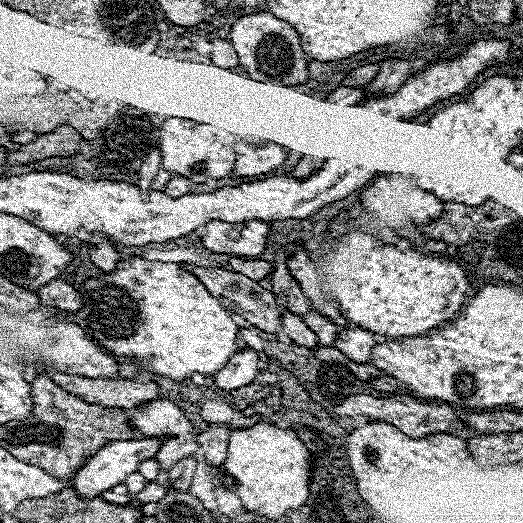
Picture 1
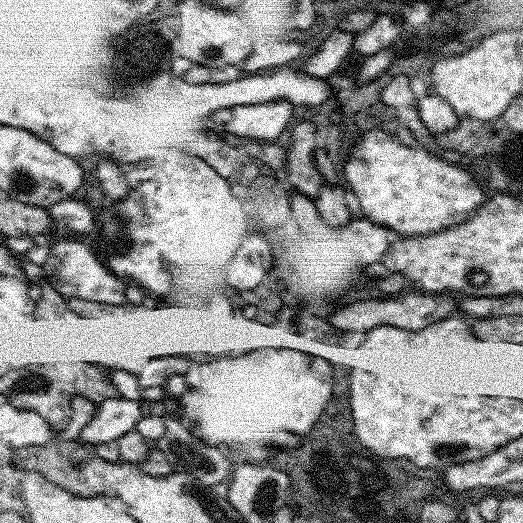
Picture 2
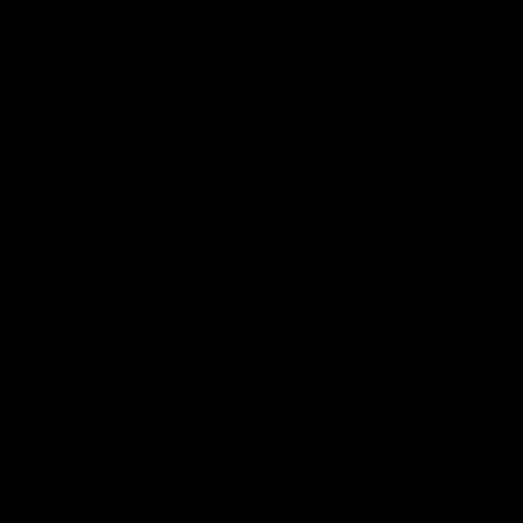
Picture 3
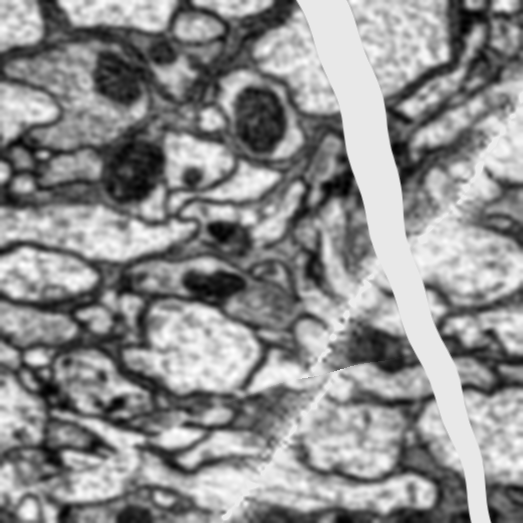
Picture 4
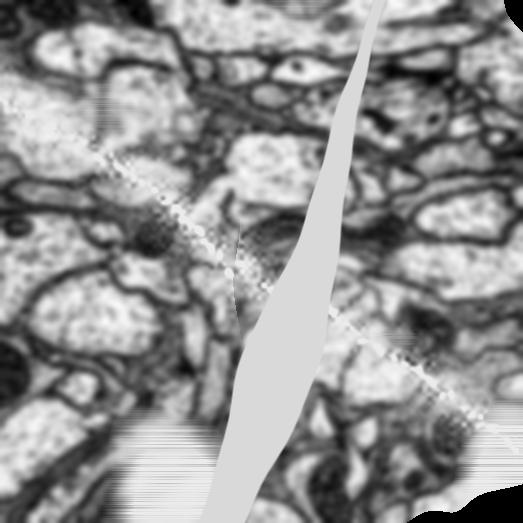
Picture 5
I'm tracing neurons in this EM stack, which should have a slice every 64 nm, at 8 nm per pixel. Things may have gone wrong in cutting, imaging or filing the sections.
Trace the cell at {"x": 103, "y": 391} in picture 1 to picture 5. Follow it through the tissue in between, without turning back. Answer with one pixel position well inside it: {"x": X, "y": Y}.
{"x": 271, "y": 95}

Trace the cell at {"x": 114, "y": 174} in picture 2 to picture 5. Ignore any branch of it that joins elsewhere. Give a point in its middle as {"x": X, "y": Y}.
{"x": 372, "y": 190}

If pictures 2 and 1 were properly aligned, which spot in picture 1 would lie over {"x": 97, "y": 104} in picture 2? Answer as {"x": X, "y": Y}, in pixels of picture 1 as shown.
{"x": 88, "y": 190}

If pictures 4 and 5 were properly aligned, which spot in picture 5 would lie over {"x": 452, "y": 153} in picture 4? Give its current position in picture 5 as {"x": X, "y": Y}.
{"x": 108, "y": 431}

